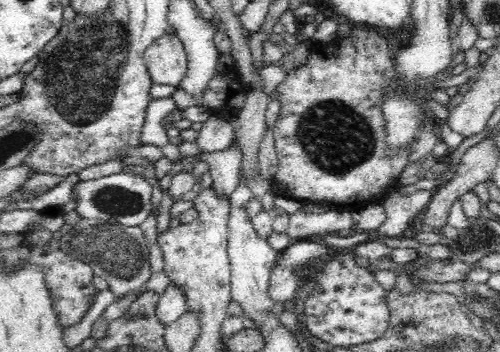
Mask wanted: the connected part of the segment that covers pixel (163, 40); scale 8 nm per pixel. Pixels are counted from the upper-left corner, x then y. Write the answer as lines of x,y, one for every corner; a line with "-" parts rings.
165,33
155,43
151,43
145,53
144,59
153,84
171,85
179,88
179,83
183,81
183,77
187,75
187,68
189,68
187,51
184,49
184,44
177,34

